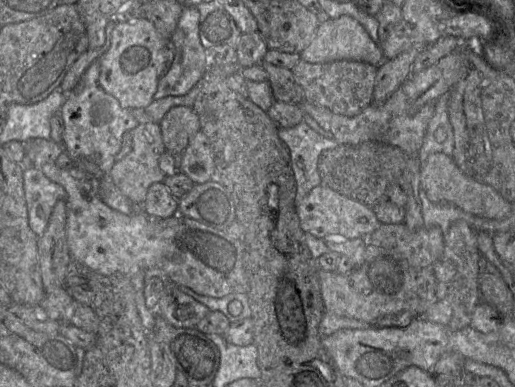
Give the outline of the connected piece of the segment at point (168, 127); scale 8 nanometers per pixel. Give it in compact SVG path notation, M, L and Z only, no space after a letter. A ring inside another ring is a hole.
M189 106L171 108L159 122L165 150L177 154L185 150L200 130L197 113Z

